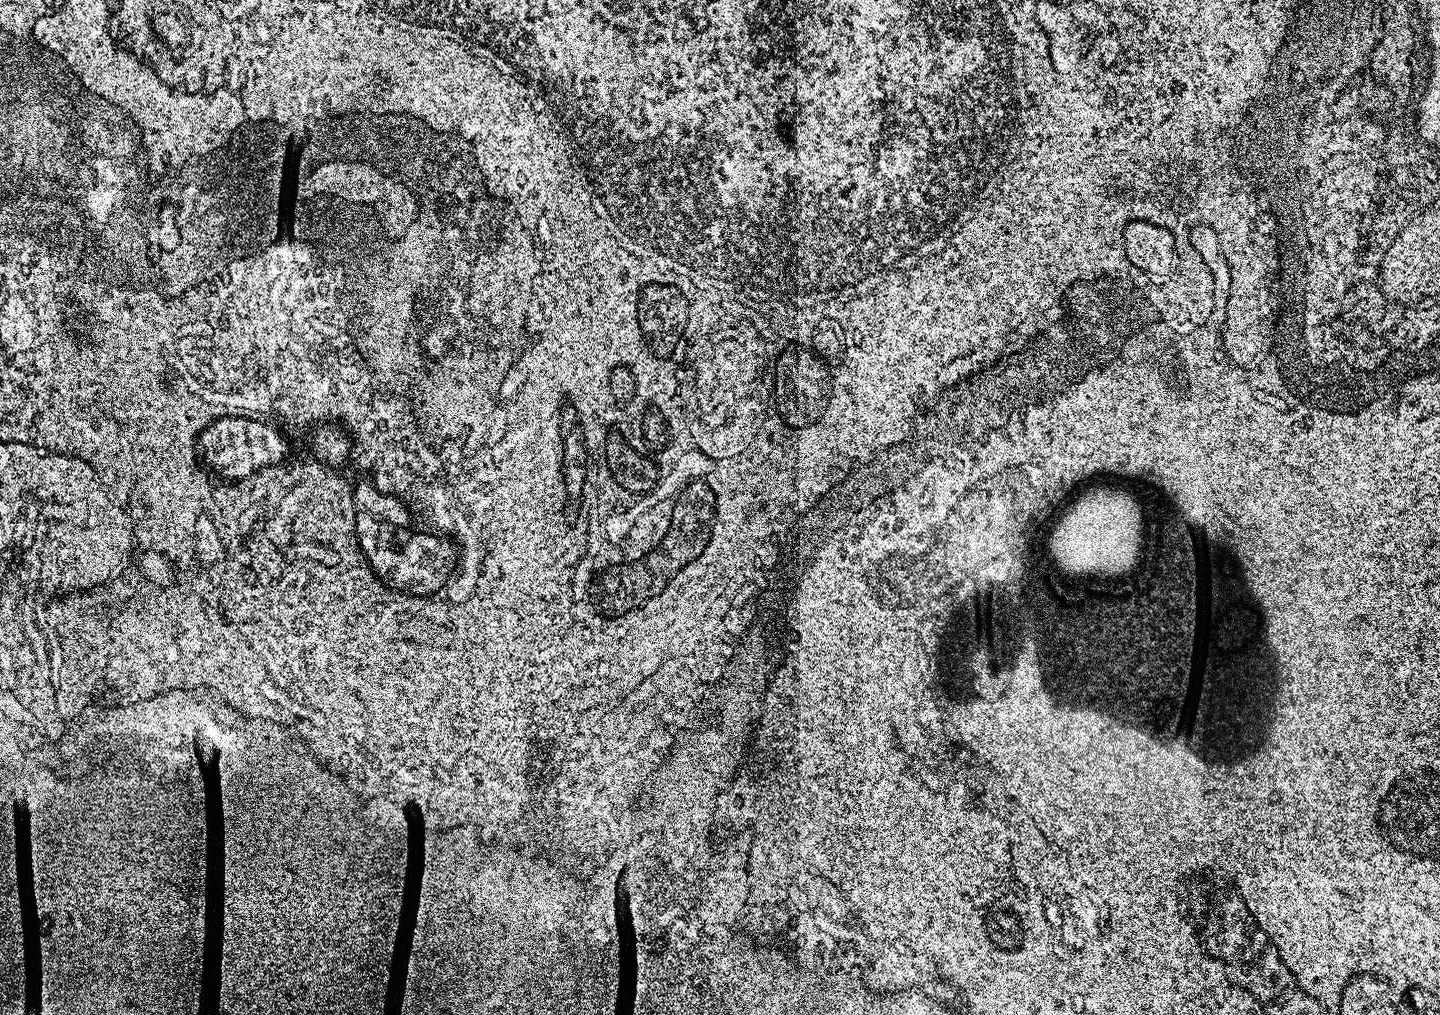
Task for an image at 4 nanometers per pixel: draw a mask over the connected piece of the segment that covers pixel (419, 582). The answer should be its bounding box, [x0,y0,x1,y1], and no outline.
[356,482,458,596]

